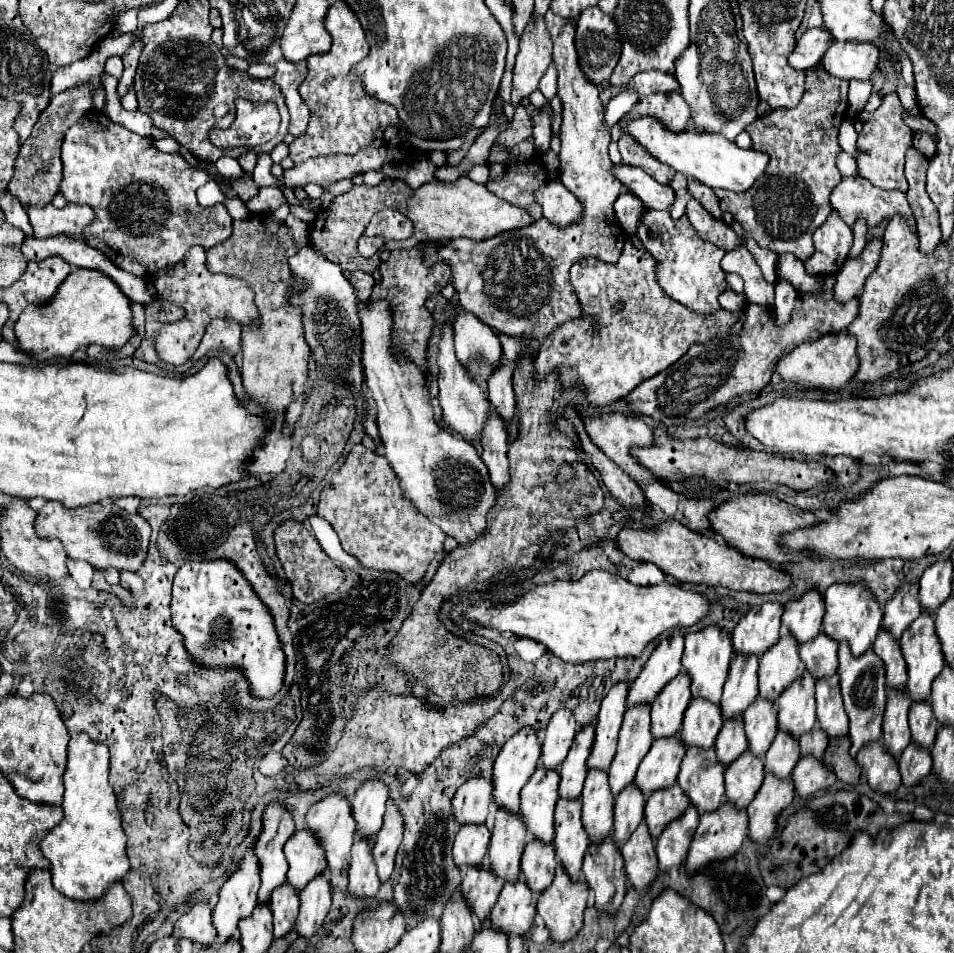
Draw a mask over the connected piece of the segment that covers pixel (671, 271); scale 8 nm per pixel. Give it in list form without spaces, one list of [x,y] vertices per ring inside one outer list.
[[[644,210],[638,220],[636,236],[644,248],[656,260],[656,282],[676,302],[696,310],[698,314],[710,314],[720,308],[718,296],[728,288],[726,274],[720,268],[724,250],[708,240],[702,240],[684,214],[680,220],[672,220],[666,210]]]

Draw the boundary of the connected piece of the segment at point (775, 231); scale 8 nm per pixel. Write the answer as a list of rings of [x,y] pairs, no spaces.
[[[818,64],[816,68],[810,68],[806,72],[806,92],[804,98],[796,108],[790,110],[772,110],[766,116],[756,118],[752,124],[746,126],[746,132],[752,138],[752,150],[760,150],[770,154],[768,168],[750,190],[746,192],[730,192],[716,188],[714,194],[718,196],[720,208],[724,212],[724,220],[734,228],[734,232],[746,240],[756,240],[758,246],[770,248],[776,254],[792,252],[798,260],[804,260],[808,254],[812,254],[812,232],[826,222],[830,216],[828,210],[828,194],[832,192],[832,186],[840,182],[840,172],[836,168],[836,154],[842,150],[838,146],[838,126],[844,120],[846,114],[846,94],[848,94],[848,80],[834,78],[822,70]]]

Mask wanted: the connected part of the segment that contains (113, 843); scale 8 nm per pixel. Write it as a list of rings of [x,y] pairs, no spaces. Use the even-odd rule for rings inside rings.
[[[78,732],[76,736],[72,736],[68,744],[62,810],[64,810],[64,820],[52,830],[48,830],[38,844],[42,856],[50,862],[52,884],[64,896],[76,898],[80,902],[100,898],[100,894],[104,894],[110,882],[122,882],[122,876],[130,870],[130,862],[126,858],[126,834],[122,830],[122,818],[116,806],[116,796],[108,782],[108,746],[90,740],[86,732]]]

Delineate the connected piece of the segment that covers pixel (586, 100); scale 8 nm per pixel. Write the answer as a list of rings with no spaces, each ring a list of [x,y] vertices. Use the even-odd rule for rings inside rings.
[[[550,10],[546,12],[546,26],[548,32],[552,34],[554,50],[552,50],[552,62],[556,64],[558,70],[558,96],[562,100],[562,124],[560,124],[560,140],[562,140],[562,150],[560,150],[560,180],[564,186],[580,200],[582,204],[582,218],[576,220],[574,224],[566,228],[558,228],[550,224],[546,218],[536,220],[532,226],[512,230],[498,234],[488,240],[468,240],[468,238],[456,238],[450,240],[448,244],[424,244],[424,250],[428,250],[428,258],[436,262],[436,258],[444,258],[452,266],[452,282],[460,300],[460,306],[464,310],[476,314],[484,324],[490,328],[520,338],[520,336],[530,336],[534,338],[536,344],[540,344],[560,322],[566,322],[570,318],[580,316],[580,304],[574,294],[574,288],[568,282],[568,270],[574,262],[580,258],[592,254],[592,256],[608,256],[608,262],[618,262],[624,246],[624,234],[622,228],[614,216],[614,200],[620,194],[622,186],[616,182],[610,174],[612,162],[608,158],[608,144],[610,144],[610,132],[604,126],[604,106],[598,98],[598,88],[584,76],[584,72],[578,66],[578,54],[574,46],[574,34],[576,34],[576,20],[570,18],[560,18],[552,14]]]

